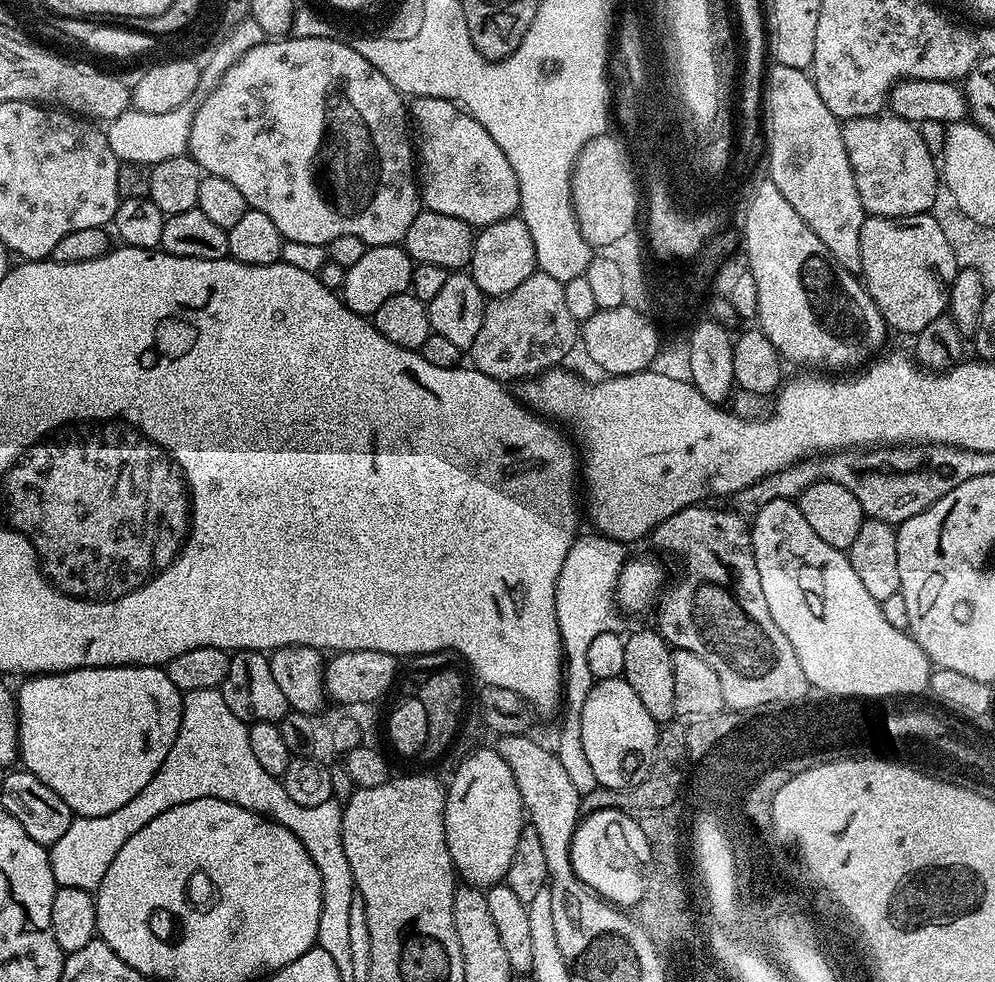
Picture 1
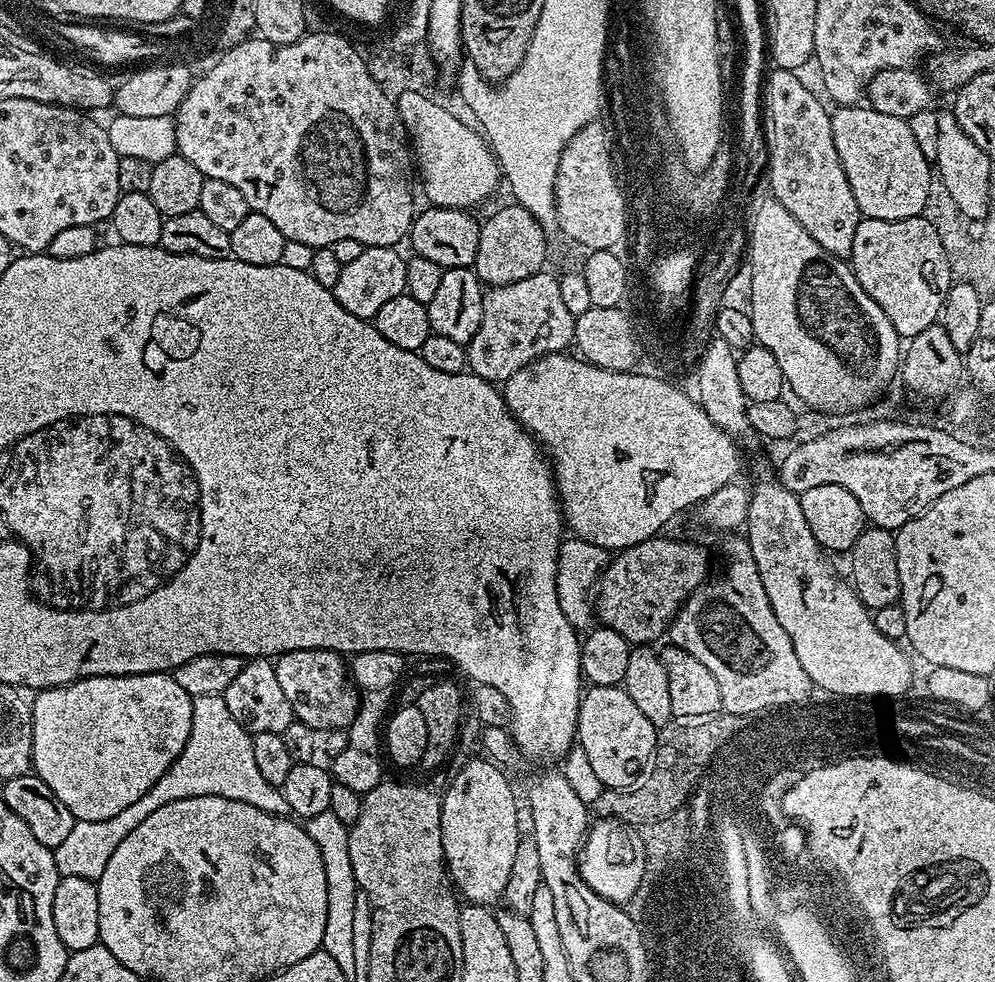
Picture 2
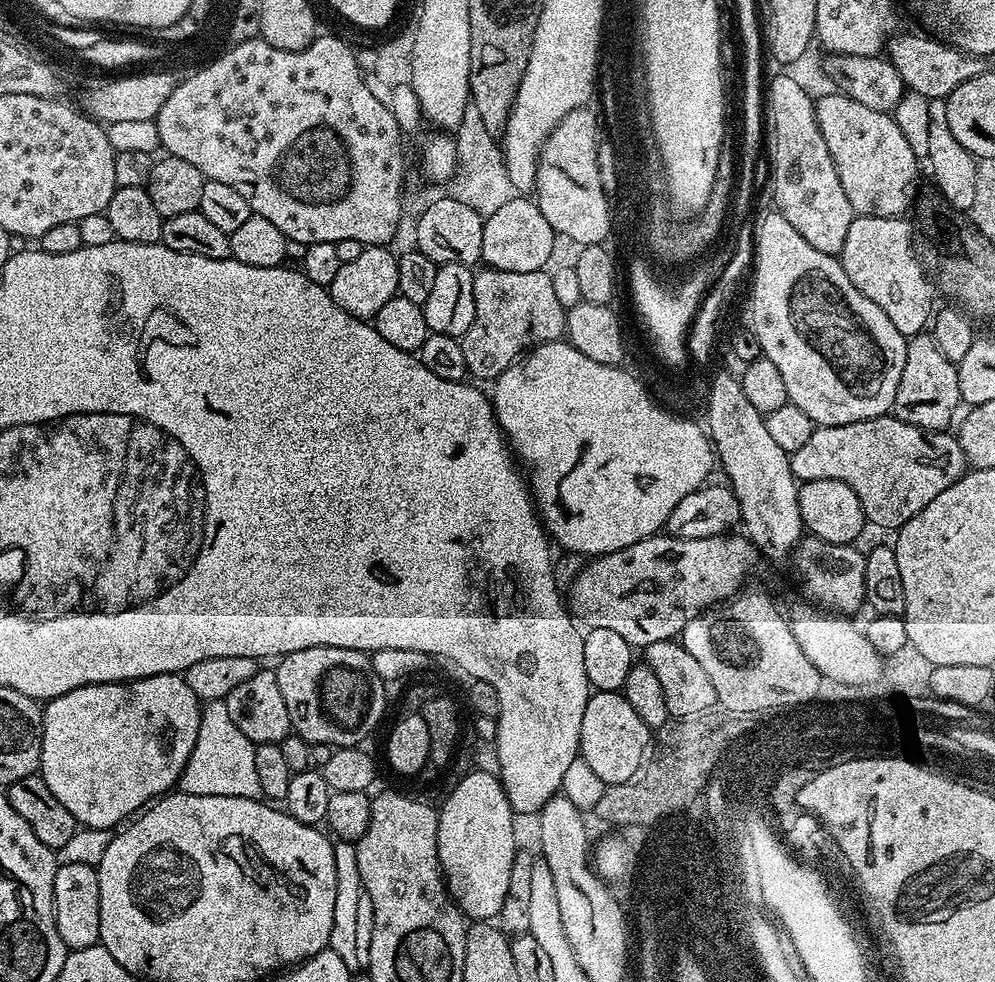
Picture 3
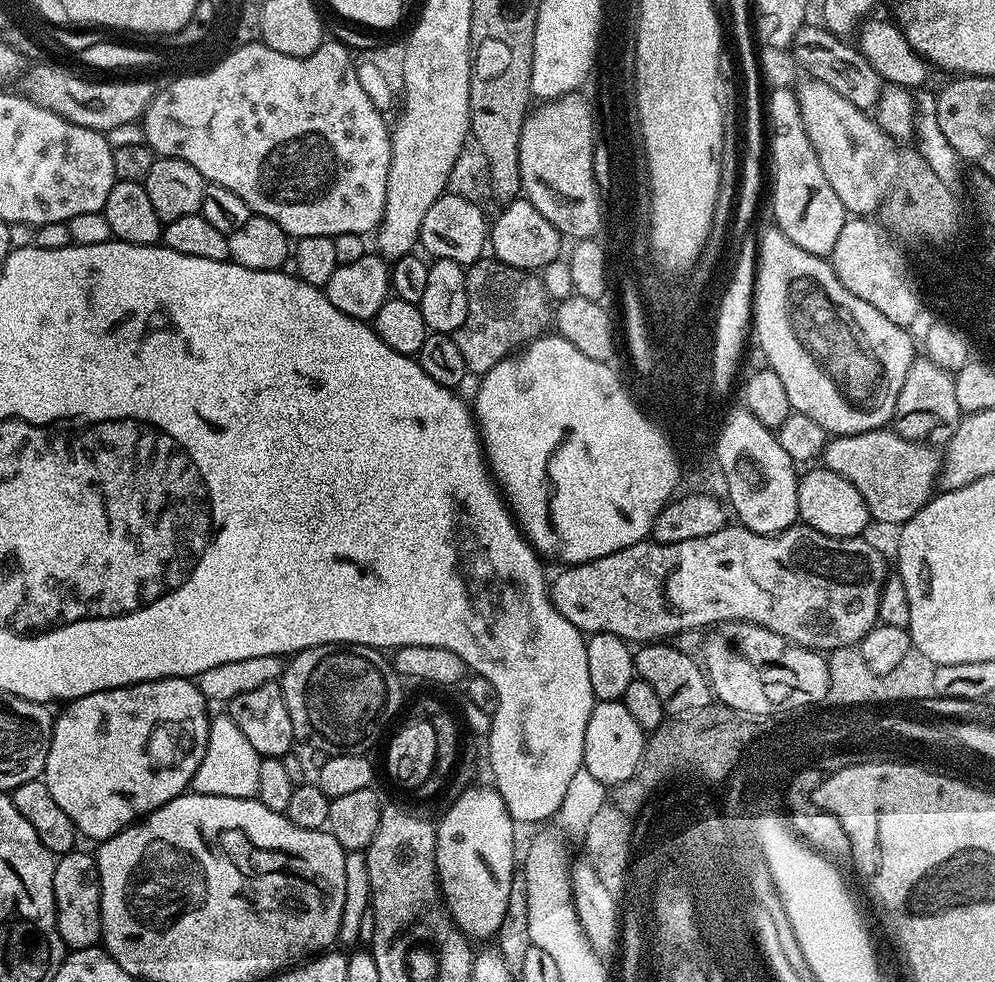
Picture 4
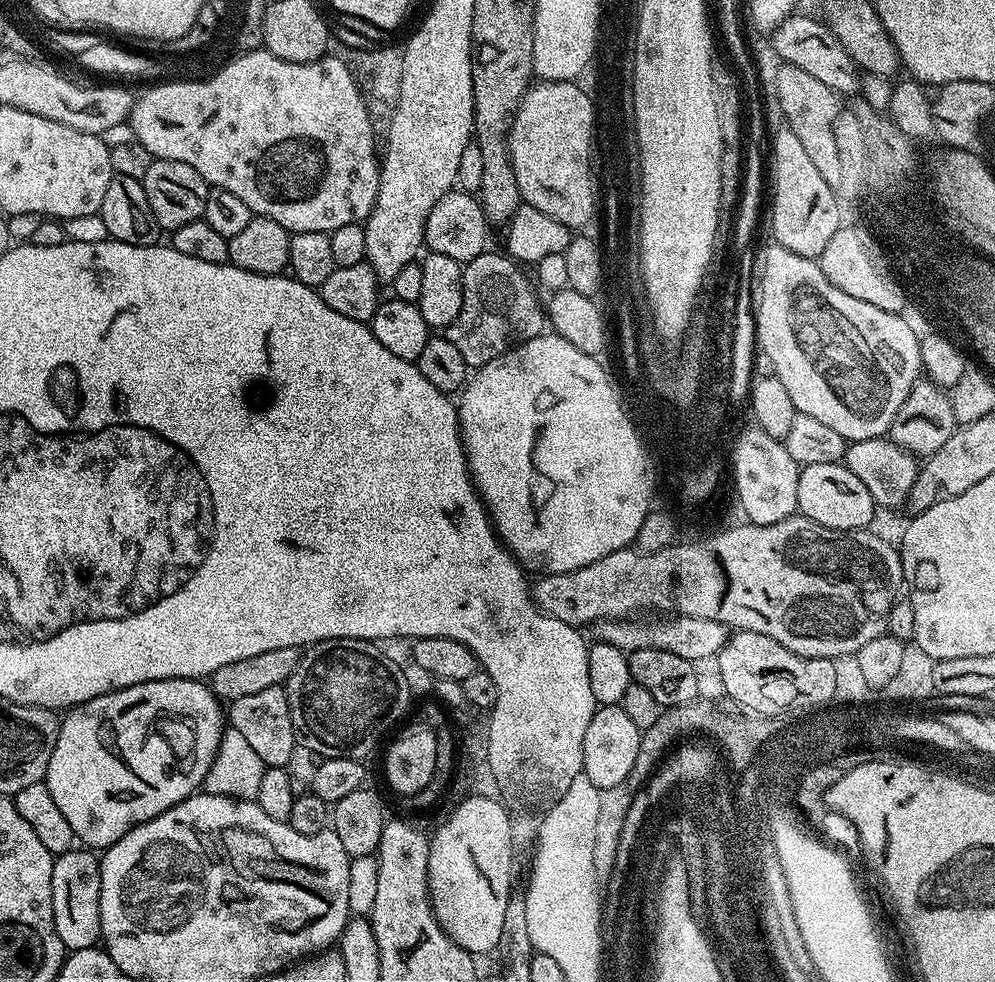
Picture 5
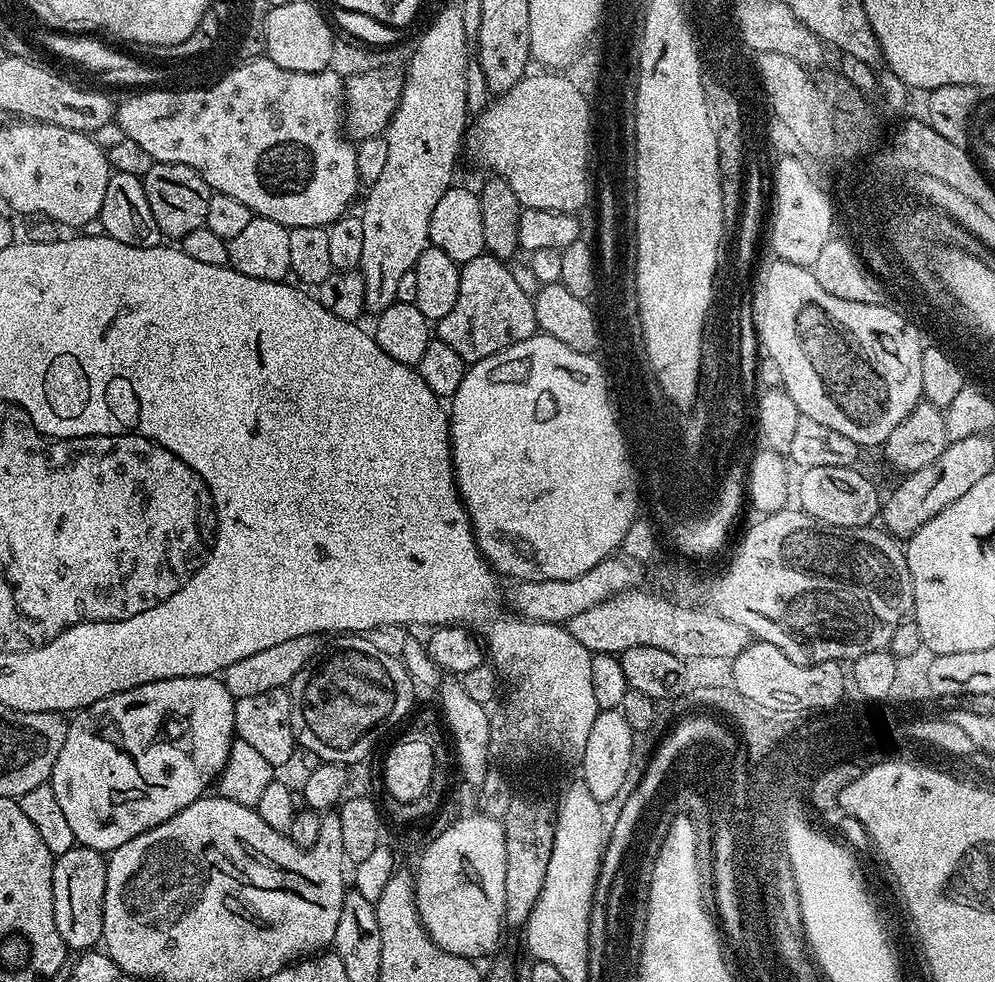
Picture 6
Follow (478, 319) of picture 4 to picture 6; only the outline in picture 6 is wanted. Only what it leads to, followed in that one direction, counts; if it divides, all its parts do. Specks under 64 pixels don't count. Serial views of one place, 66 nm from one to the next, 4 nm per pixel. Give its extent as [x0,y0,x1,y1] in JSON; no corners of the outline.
[435,254,537,365]

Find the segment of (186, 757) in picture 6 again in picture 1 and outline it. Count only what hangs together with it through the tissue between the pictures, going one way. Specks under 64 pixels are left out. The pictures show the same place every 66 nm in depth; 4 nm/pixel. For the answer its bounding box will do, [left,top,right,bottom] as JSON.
[15,664,184,816]

